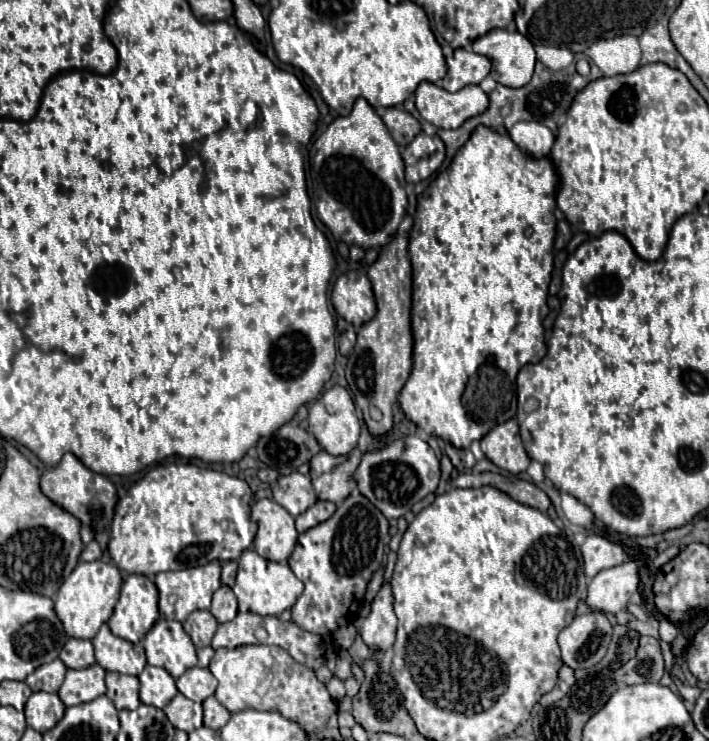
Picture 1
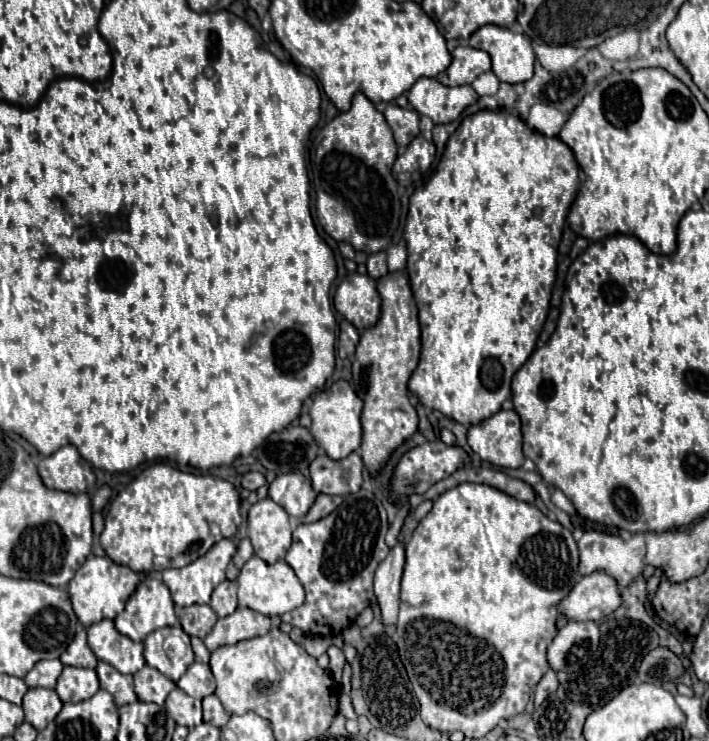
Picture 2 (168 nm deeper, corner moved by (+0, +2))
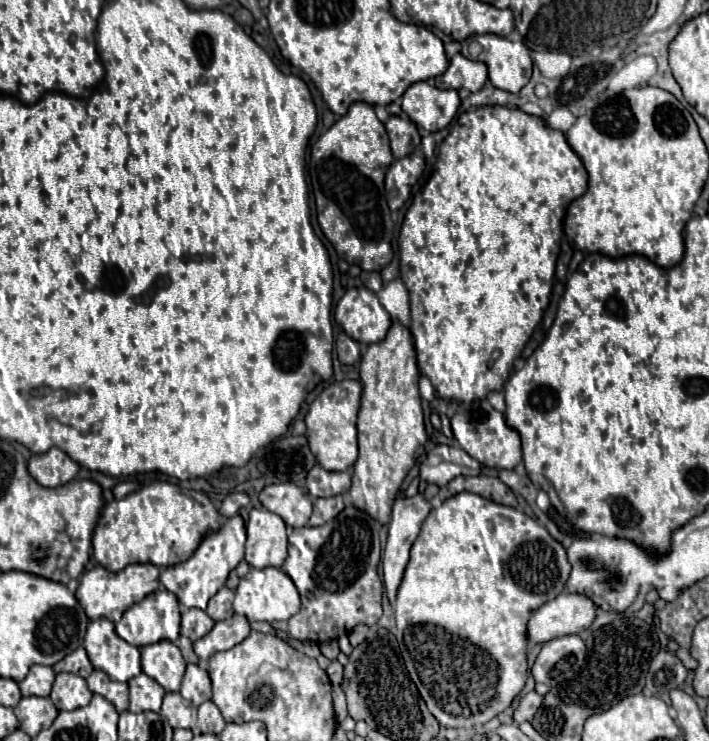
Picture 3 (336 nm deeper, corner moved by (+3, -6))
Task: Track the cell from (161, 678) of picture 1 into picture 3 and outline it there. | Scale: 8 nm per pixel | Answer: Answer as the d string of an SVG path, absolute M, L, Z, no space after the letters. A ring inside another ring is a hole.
M138 674L128 682L130 686L130 710L132 712L160 712L166 690L146 674Z

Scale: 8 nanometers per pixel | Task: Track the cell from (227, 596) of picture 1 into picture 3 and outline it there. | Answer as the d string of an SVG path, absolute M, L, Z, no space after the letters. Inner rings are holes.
M224 586L216 596L210 598L206 612L208 612L208 616L210 616L214 622L228 620L228 618L234 614L232 602L234 602L234 592Z

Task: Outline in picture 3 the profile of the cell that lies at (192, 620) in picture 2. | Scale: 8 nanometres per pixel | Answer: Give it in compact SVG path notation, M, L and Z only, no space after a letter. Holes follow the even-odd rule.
M190 608L190 610L182 610L182 626L180 626L180 634L190 638L192 642L206 636L210 632L210 628L214 628L214 620L198 608Z

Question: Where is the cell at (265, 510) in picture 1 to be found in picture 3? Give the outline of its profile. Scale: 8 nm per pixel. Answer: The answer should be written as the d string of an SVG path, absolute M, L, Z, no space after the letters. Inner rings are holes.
M254 508L248 514L246 522L246 556L244 560L252 568L280 568L286 560L286 548L288 548L288 536L286 536L286 524L284 520L266 510L266 508Z

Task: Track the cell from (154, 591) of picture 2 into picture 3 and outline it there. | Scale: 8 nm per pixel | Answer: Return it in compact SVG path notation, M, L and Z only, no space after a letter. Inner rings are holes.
M156 590L152 594L148 594L142 602L130 606L124 616L120 618L120 622L116 622L116 634L126 640L132 646L148 646L160 640L178 640L178 630L180 630L180 610L178 610L178 600L172 592L166 590Z

